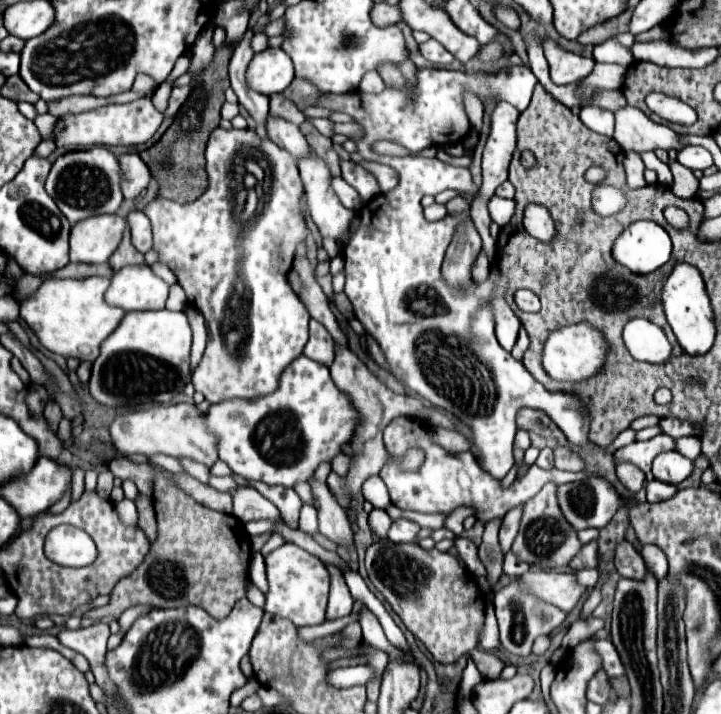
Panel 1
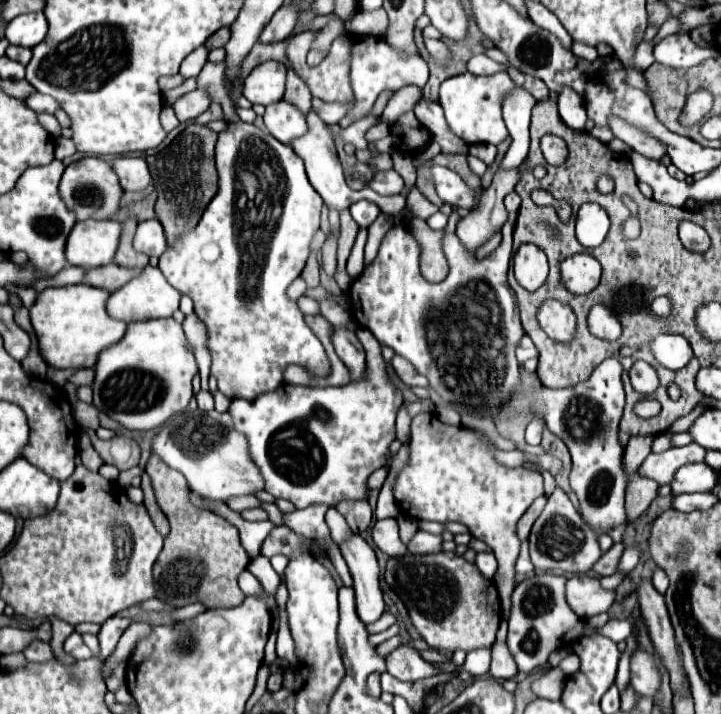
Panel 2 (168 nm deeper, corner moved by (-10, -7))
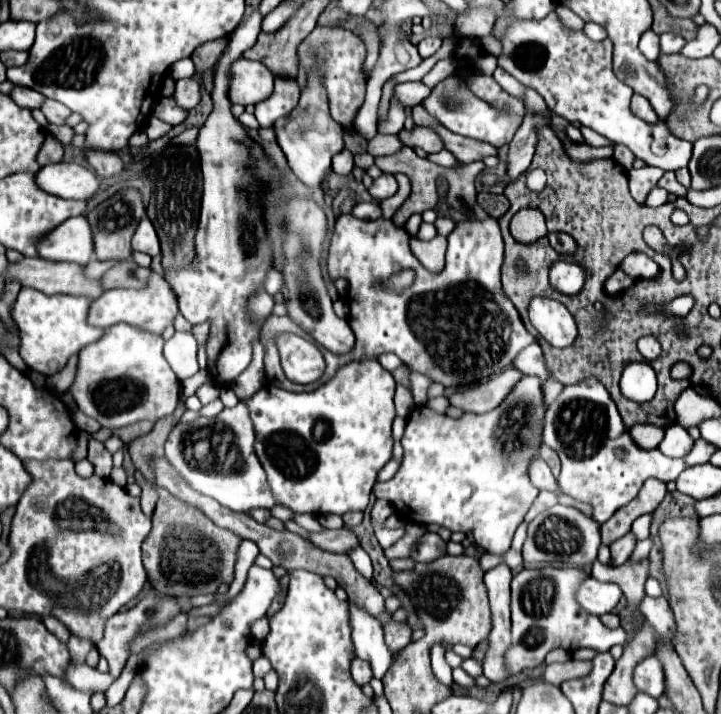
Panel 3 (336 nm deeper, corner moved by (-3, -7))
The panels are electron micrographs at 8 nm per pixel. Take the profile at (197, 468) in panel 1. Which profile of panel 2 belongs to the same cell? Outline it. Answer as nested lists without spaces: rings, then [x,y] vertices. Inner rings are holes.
[[[236,497],[236,499],[230,499],[228,501],[228,507],[236,513],[242,513],[244,509],[254,509],[254,507],[260,507],[260,499],[256,497]]]

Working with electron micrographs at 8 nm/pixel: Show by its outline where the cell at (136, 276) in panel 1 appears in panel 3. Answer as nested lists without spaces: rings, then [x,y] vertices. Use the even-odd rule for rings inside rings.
[[[151,271],[147,285],[141,289],[109,289],[99,299],[95,299],[89,309],[89,323],[103,327],[103,329],[115,323],[129,323],[129,325],[137,325],[145,331],[153,331],[161,335],[163,329],[173,323],[173,317],[177,315],[177,311],[179,311],[177,297],[173,289],[159,273]]]

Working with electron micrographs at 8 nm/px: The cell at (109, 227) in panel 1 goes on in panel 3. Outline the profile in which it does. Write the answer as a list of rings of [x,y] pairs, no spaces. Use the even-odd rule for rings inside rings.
[[[85,215],[71,217],[63,221],[45,241],[37,247],[39,255],[47,261],[67,261],[77,265],[87,265],[95,255],[93,229]]]

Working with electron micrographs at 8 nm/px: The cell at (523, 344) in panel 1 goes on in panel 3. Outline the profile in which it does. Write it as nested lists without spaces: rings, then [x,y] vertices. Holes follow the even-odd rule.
[[[507,369],[501,375],[489,377],[473,387],[457,389],[449,403],[455,407],[461,407],[467,413],[487,413],[499,407],[507,395],[513,391],[513,387],[523,379],[523,373],[517,369]]]

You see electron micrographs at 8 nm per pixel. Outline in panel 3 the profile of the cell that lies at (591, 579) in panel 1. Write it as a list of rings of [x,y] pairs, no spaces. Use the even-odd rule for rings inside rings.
[[[651,539],[639,541],[637,547],[635,547],[635,551],[633,551],[633,555],[631,555],[631,561],[641,561],[641,559],[645,559],[645,557],[649,555],[649,551],[651,551]]]

